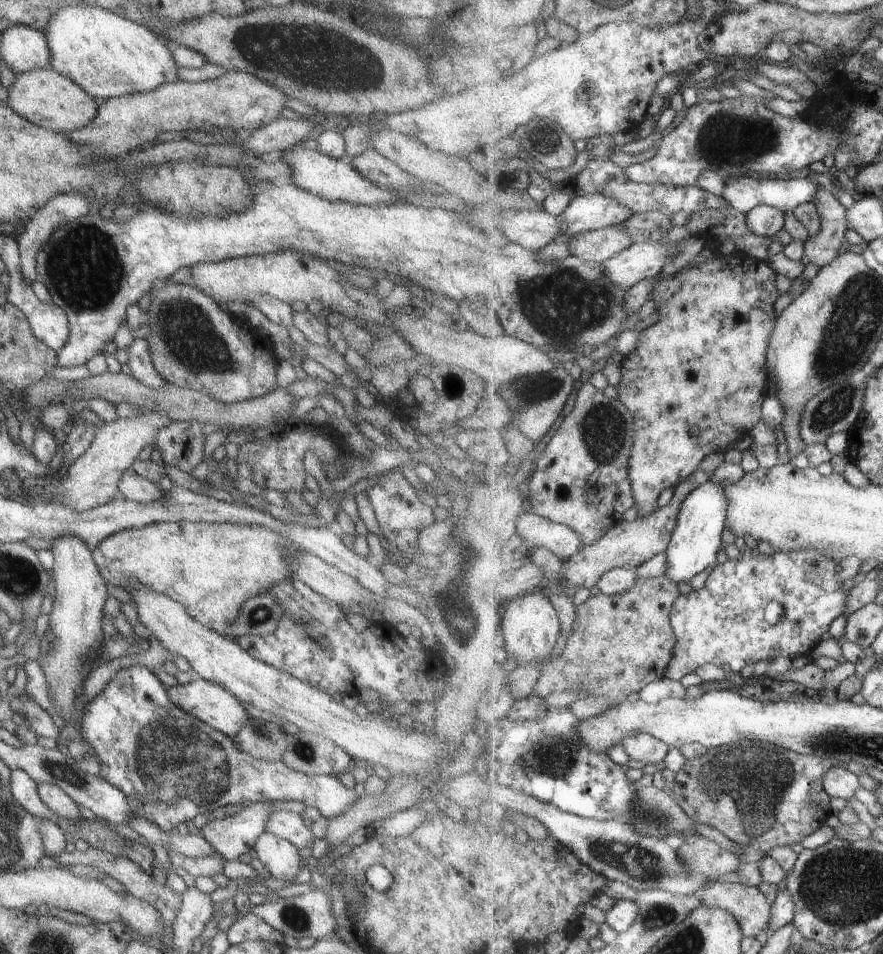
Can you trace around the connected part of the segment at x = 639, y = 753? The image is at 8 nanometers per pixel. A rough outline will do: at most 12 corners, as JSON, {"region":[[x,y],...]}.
{"region":[[645,732],[621,738],[630,759],[661,764],[672,750]]}

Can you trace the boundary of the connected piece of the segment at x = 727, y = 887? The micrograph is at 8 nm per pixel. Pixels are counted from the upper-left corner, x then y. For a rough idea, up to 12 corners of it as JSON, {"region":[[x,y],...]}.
{"region":[[711,882],[702,904],[731,912],[744,937],[769,936],[773,903],[759,888]]}

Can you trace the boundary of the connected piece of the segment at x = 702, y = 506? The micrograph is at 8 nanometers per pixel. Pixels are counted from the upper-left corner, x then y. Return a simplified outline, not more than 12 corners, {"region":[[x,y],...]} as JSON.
{"region":[[709,480],[681,508],[666,576],[688,583],[715,564],[729,484]]}

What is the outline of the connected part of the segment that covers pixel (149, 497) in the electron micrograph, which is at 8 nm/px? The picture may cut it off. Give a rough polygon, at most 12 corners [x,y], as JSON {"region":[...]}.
{"region":[[127,468],[117,482],[118,497],[137,504],[157,502],[159,489]]}

